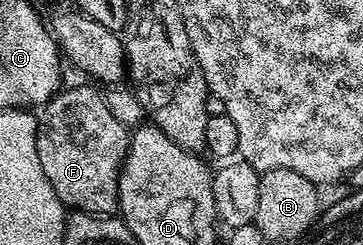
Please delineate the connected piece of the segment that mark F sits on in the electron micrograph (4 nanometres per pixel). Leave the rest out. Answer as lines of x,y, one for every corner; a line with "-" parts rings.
92,86
61,89
50,101
44,103
36,119
38,161
42,164
42,172
46,172
46,180
50,180
50,188
54,188
58,200
65,208
82,214
112,216
117,213
120,204
120,166
124,163
124,155
128,153
129,137
129,127
118,124
118,119
110,113
104,94

